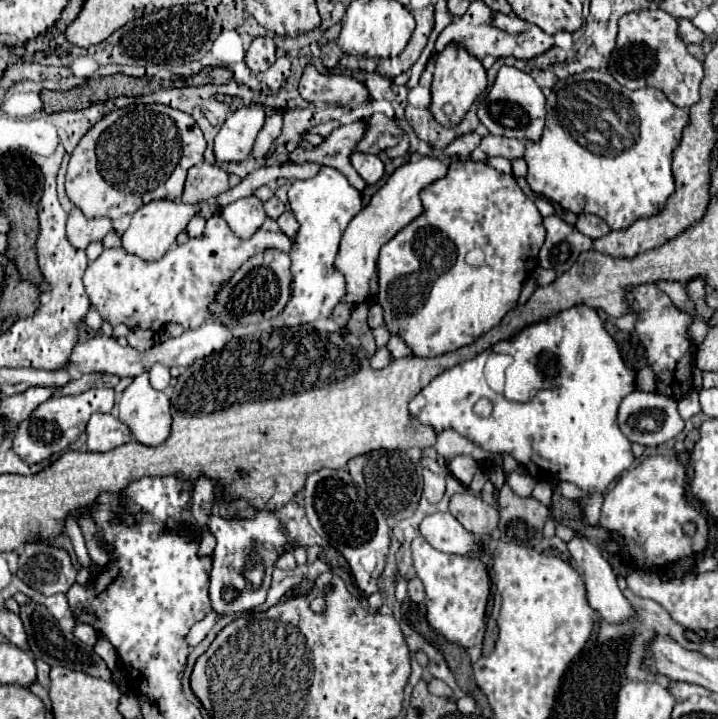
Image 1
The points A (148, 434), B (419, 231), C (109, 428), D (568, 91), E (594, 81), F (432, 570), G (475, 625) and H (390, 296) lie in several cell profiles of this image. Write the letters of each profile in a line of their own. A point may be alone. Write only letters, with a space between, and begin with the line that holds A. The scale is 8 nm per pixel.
A
B H
C
D E
F G

